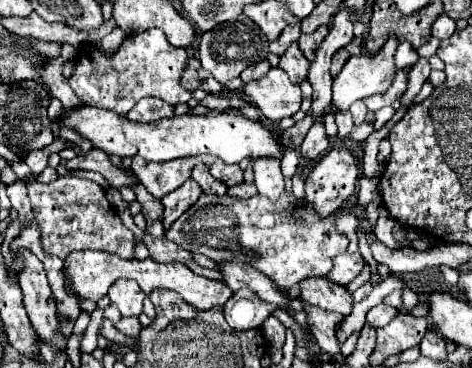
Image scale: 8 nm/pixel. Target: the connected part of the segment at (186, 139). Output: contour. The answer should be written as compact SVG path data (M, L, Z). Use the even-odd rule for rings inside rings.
M80 105L76 113L64 113L58 119L60 127L76 131L80 137L88 139L92 147L106 151L108 155L134 157L140 155L146 161L170 161L178 157L192 157L210 153L220 157L224 163L240 163L244 157L276 157L280 159L282 147L278 137L266 129L262 123L250 121L244 115L226 115L226 113L208 113L208 115L180 115L156 123L136 125L126 117L112 113L108 109L96 109Z

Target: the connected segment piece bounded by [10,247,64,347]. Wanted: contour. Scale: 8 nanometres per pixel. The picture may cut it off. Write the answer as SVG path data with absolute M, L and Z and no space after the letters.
M26 247L10 249L12 257L22 265L18 273L18 283L22 289L23 303L32 321L32 327L44 341L54 341L56 347L64 347L60 335L56 335L56 301L52 297L50 285L46 281L46 271L40 259Z

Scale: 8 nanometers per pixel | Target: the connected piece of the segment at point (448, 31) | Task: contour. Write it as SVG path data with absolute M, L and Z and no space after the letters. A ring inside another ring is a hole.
M440 15L436 23L432 25L432 37L436 39L448 39L456 31L456 21L450 19L448 15Z

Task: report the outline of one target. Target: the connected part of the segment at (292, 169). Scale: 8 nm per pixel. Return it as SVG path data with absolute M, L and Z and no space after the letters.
M293 149L285 150L281 158L281 171L285 178L292 178L299 166L299 158L297 152Z

